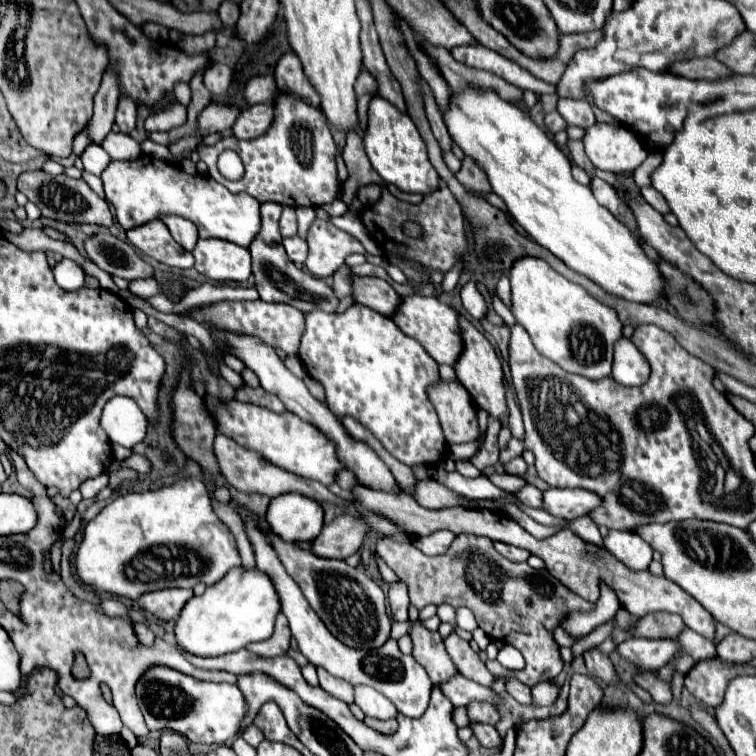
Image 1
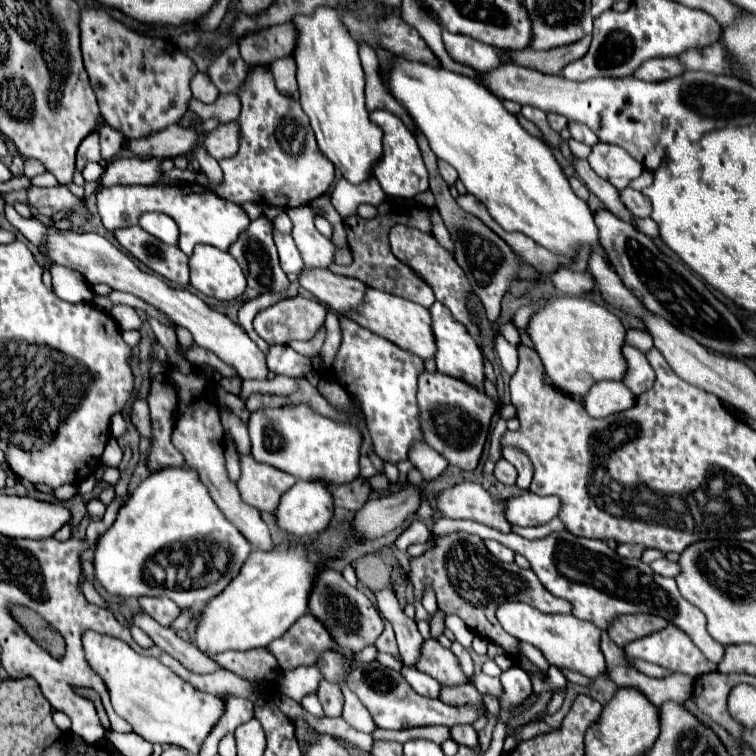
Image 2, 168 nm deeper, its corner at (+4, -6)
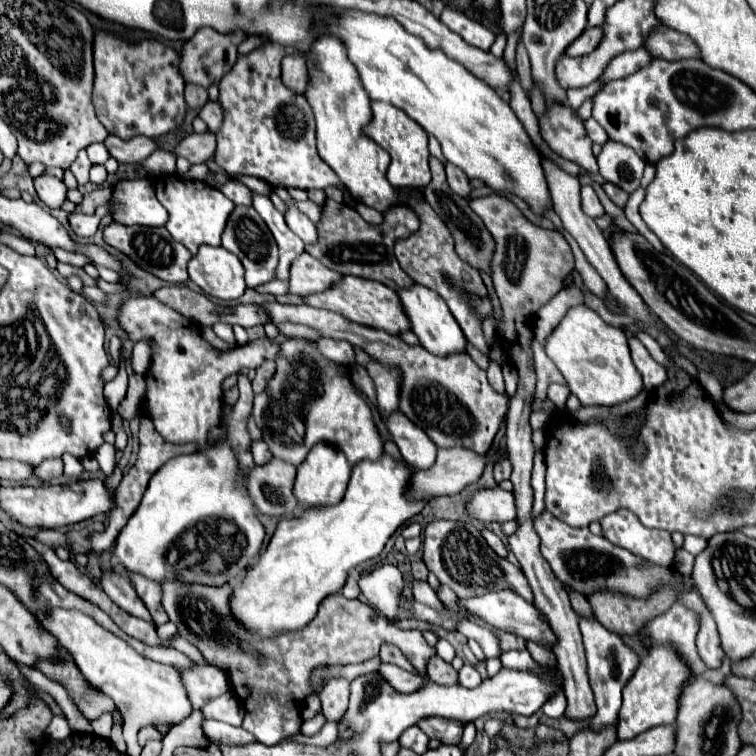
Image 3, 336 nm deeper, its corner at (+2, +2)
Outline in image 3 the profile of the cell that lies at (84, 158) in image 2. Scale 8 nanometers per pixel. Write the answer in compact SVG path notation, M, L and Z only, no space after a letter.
M86 148L80 150L78 158L74 160L74 164L70 166L72 174L76 176L78 184L86 184L88 182L88 172L90 172L90 160L88 160L88 154L86 154Z

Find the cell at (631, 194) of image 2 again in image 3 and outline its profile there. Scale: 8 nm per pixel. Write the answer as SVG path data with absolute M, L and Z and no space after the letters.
M610 182L602 184L602 188L606 190L606 194L610 196L610 200L612 200L616 206L620 206L620 208L624 208L624 206L626 206L626 202L628 202L630 194L626 194L622 188L618 188L616 184L610 184Z

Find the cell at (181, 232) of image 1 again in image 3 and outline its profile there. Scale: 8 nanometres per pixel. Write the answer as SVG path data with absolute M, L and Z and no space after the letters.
M148 178L122 180L114 186L112 198L116 202L112 218L120 224L164 226L168 222L166 208L156 200Z

